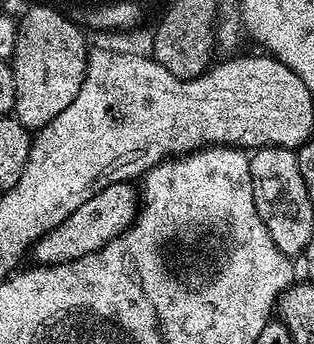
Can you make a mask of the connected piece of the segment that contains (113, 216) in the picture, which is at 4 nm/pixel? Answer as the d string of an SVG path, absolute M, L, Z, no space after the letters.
M133 183L110 184L104 190L100 190L100 194L92 194L92 198L84 202L84 206L72 210L72 214L68 214L68 218L64 218L60 226L45 232L34 243L32 256L35 256L38 259L35 261L42 266L84 258L112 242L112 238L116 238L121 232L128 231L138 216L139 207L140 192Z

